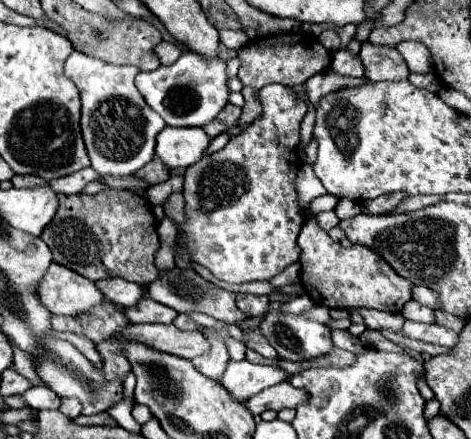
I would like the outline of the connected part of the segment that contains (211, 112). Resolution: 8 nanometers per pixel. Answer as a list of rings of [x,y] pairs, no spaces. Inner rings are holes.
[[[184,51],[182,57],[172,65],[162,65],[156,71],[138,73],[136,87],[140,89],[146,103],[170,127],[202,127],[214,121],[228,103],[226,63],[222,59],[206,61],[192,51]]]

